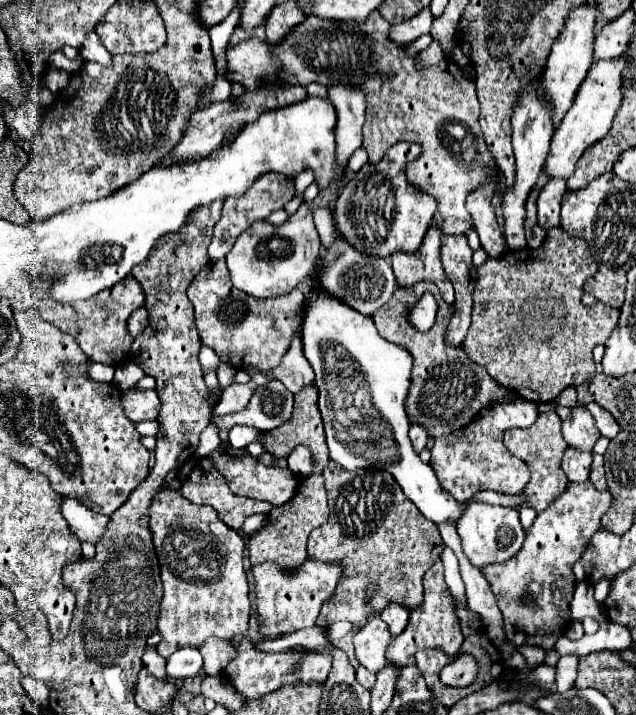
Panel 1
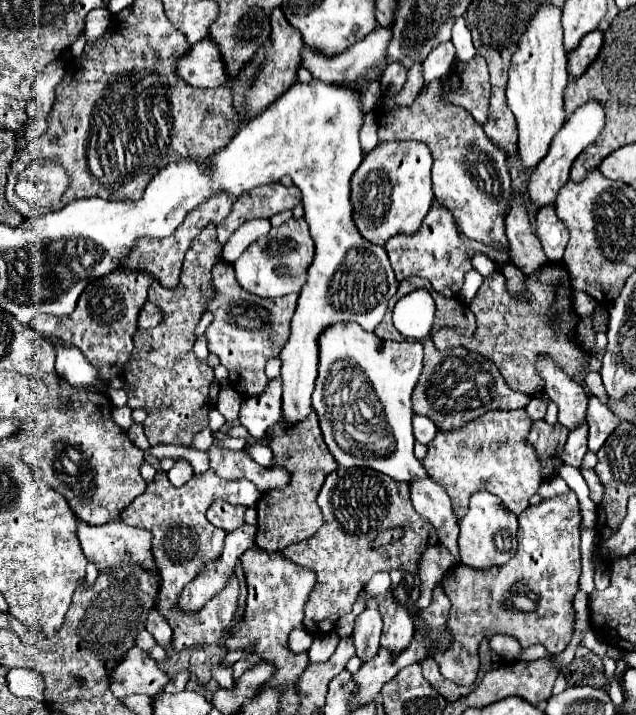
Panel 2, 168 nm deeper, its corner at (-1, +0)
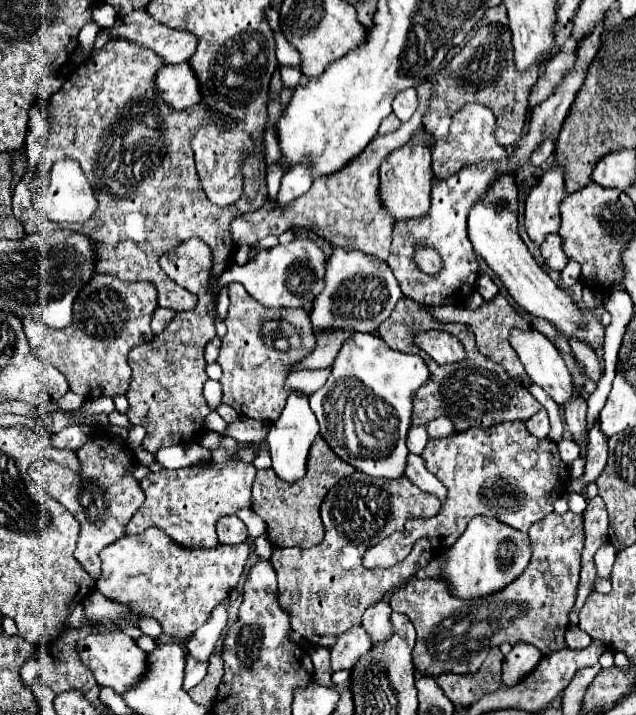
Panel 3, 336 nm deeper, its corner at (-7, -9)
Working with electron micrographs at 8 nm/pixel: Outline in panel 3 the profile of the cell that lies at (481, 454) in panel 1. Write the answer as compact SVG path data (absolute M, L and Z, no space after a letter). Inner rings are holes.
M505 421L505 423L493 425L489 429L475 427L475 429L467 429L463 433L455 433L451 437L431 439L427 443L427 447L423 449L423 459L425 459L427 469L447 487L447 499L443 503L441 513L431 518L409 519L405 523L403 531L397 531L397 533L389 535L387 539L383 539L381 543L369 547L363 555L363 565L367 569L391 567L391 565L403 561L409 555L415 541L421 537L427 537L437 551L443 551L459 539L459 535L465 531L467 523L477 515L495 517L513 529L529 531L529 527L533 523L541 521L543 517L547 517L549 513L553 512L554 501L565 493L569 483L569 469L561 461L557 444L550 439L535 441L533 437L529 437L525 423L521 423L521 421Z

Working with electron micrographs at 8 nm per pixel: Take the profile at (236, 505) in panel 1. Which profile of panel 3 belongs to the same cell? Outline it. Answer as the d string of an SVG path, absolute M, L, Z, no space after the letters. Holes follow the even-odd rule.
M237 515L221 517L217 521L217 535L219 535L219 543L223 543L223 545L245 543L247 537L249 537L247 527L243 525L243 521L237 519Z

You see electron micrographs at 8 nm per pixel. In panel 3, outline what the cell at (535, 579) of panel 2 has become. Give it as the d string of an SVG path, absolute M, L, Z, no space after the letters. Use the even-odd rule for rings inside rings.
M567 511L565 515L551 513L529 529L533 557L523 575L495 595L483 599L457 599L449 593L445 581L411 579L389 597L393 611L411 619L417 631L413 647L413 665L417 675L437 677L441 673L467 675L475 673L489 653L489 647L499 643L531 643L543 655L565 649L565 633L569 627L569 611L575 603L583 549L583 517Z

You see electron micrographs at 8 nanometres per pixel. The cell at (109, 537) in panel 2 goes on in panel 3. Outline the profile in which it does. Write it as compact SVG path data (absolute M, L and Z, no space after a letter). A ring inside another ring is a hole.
M149 527L143 533L125 535L119 541L111 543L107 549L103 549L101 553L103 569L101 569L101 577L97 579L97 589L107 599L127 605L131 613L159 621L167 637L185 641L187 637L191 637L195 629L199 629L199 625L203 625L203 621L207 621L207 617L211 615L211 609L215 609L215 605L219 605L223 597L229 597L231 589L241 579L249 551L251 547L247 543L217 545L215 549L201 549L201 547L189 549L189 547L177 545L167 533L163 533L163 529Z

